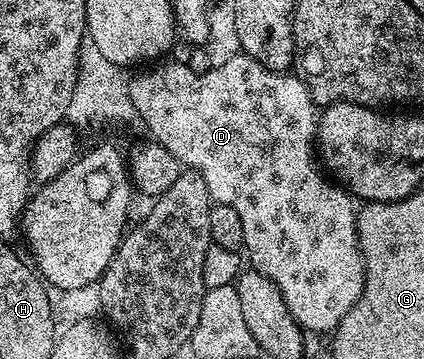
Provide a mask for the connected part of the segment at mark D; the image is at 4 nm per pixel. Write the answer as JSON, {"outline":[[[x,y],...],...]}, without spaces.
{"outline":[[[245,54],[234,56],[224,65],[209,68],[204,74],[196,74],[196,70],[192,70],[189,63],[186,62],[161,64],[147,67],[144,70],[147,72],[142,72],[139,76],[134,74],[129,77],[130,102],[134,107],[137,119],[142,119],[143,126],[154,135],[151,137],[160,146],[164,146],[164,150],[172,153],[178,159],[179,164],[202,175],[204,182],[208,182],[208,194],[214,204],[232,206],[232,209],[240,214],[241,225],[244,228],[242,247],[245,255],[250,255],[249,267],[264,274],[272,282],[276,282],[280,294],[284,294],[284,302],[288,306],[292,318],[296,318],[300,327],[307,333],[333,333],[334,329],[338,327],[338,323],[344,318],[344,314],[348,314],[348,310],[352,310],[352,306],[356,306],[356,302],[364,290],[366,262],[362,258],[362,247],[358,241],[359,209],[354,208],[355,197],[335,183],[329,175],[324,174],[312,151],[312,145],[316,140],[316,105],[310,99],[310,88],[297,75],[290,76],[291,74],[286,72],[268,70],[260,61]]]}

